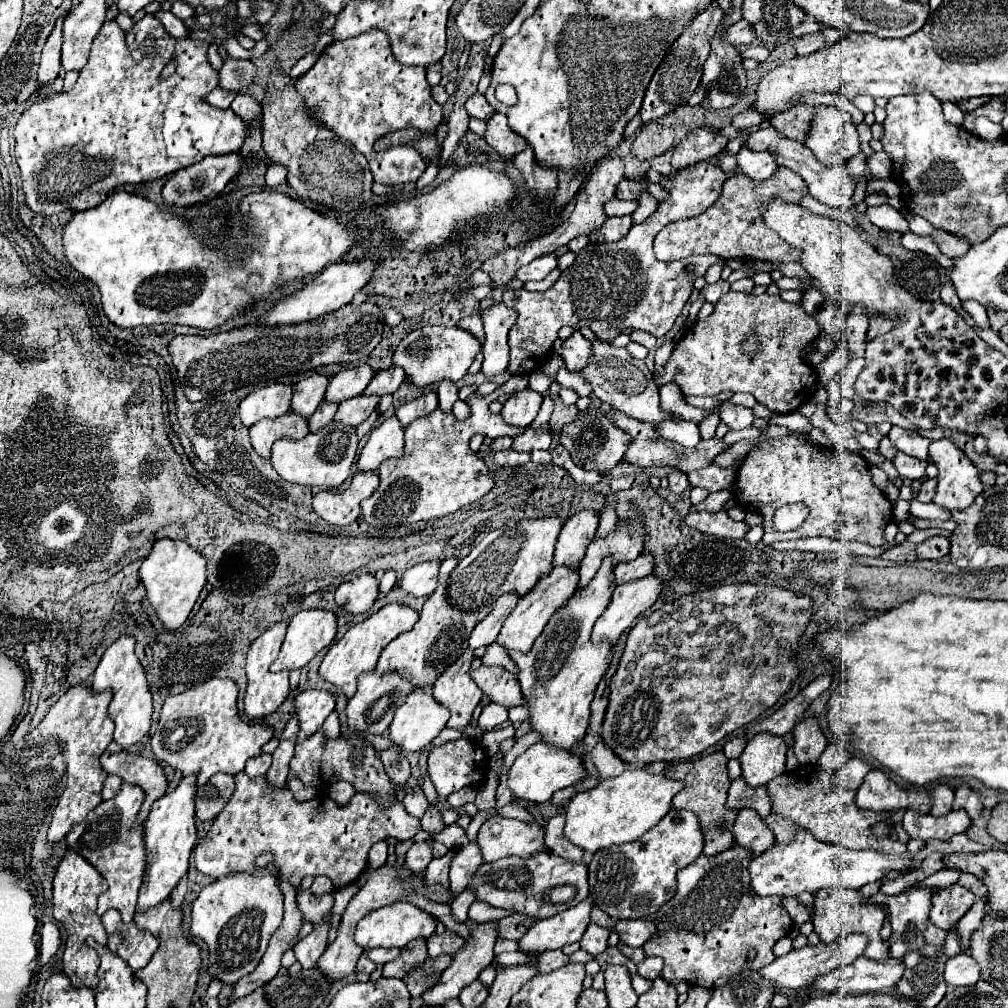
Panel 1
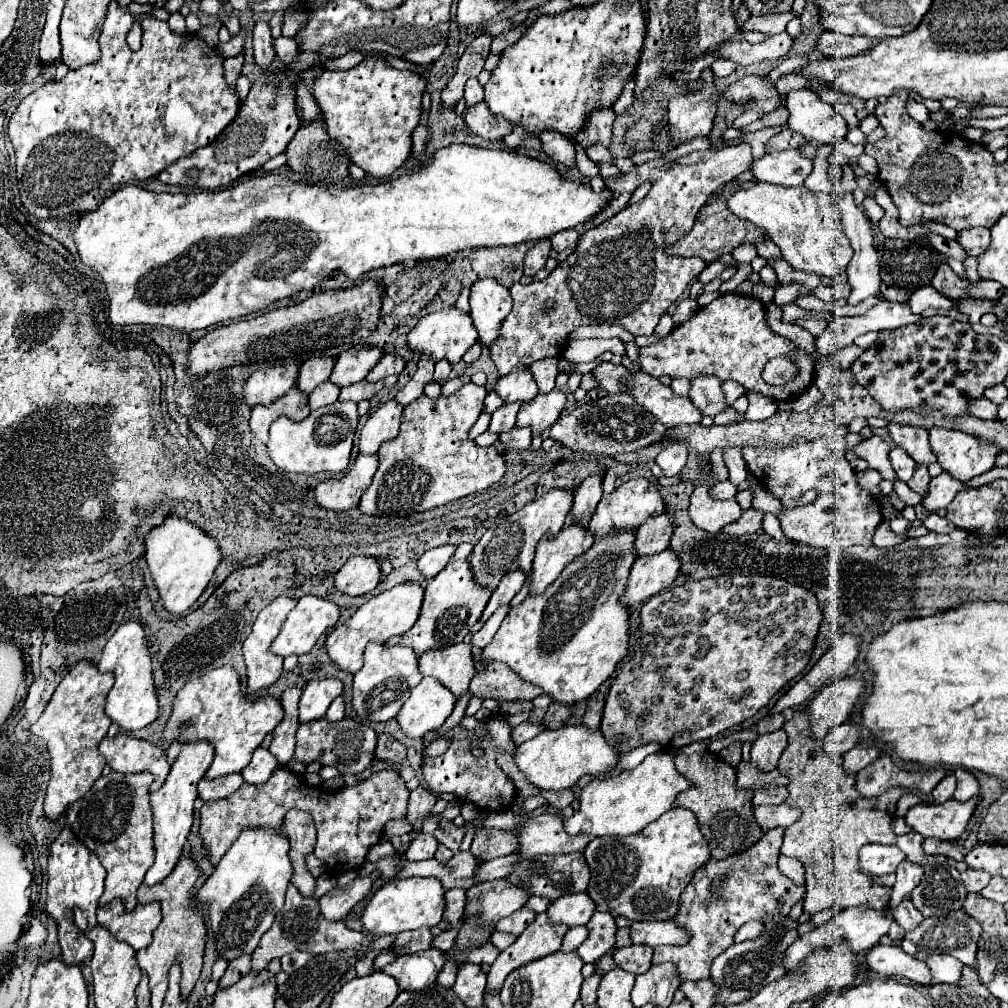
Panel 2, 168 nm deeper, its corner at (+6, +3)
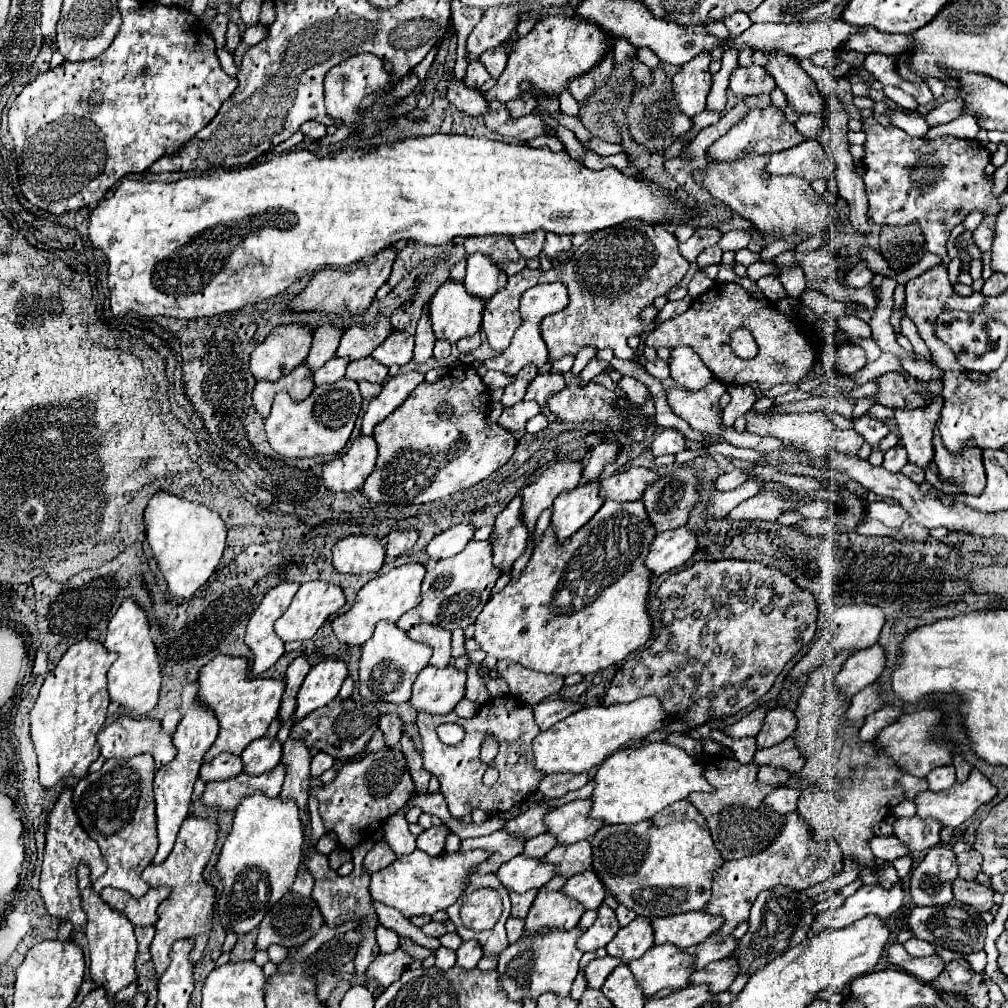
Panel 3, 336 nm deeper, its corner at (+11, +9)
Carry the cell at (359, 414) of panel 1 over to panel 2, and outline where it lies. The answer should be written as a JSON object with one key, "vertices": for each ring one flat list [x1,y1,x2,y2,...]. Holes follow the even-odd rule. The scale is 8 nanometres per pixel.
{"vertices":[[359,382,359,384,351,384,351,386,345,386,343,390,341,390,341,394,339,394,339,400,341,402,347,402,347,400,351,400,351,402,361,402,361,400,369,400,369,398,373,398,379,390,383,388,383,382,375,382,375,384,369,384,369,382]]}

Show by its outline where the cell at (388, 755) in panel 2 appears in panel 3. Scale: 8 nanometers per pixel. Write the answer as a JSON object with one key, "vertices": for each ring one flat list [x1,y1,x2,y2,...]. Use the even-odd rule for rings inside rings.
{"vertices":[[384,714,380,718,380,730,384,732,384,740,386,746,396,746,400,742,402,736,402,720,398,714]]}

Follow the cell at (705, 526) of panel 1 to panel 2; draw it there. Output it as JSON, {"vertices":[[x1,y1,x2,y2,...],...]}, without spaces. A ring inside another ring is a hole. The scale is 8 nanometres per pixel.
{"vertices":[[749,508,749,510,745,510,745,512,741,514,741,518,737,518,735,522,731,522,731,524,727,524,727,526,723,526,721,530,723,530,725,534,731,534,731,536,751,534,751,532,757,532,757,530,761,528,761,518,763,518,763,512]]}

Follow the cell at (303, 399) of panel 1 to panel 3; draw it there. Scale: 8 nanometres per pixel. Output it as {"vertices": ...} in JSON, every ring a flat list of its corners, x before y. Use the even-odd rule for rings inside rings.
{"vertices":[[326,324,326,326,320,326,314,330,312,348,306,358,310,370,316,370,318,366,326,364,336,354,340,338,342,338,342,330,334,324]]}

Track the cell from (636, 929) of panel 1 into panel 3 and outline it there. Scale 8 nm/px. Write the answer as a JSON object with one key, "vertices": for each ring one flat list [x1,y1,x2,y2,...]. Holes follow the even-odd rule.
{"vertices":[[688,912,676,914,668,918,652,920,654,938,658,944,670,942,680,948,690,948,706,938,710,938,716,930,722,928,722,916,712,916,708,912]]}

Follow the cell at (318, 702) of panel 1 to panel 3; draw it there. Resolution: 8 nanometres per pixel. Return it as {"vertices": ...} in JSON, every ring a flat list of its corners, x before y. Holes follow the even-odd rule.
{"vertices":[[326,660,312,666,298,692,296,718,304,718,316,708,322,708,332,702,338,696,346,676,348,666,342,660]]}

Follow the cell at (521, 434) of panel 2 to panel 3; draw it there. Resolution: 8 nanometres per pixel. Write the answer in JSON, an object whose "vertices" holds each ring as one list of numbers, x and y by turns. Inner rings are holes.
{"vertices":[[522,400,522,402,514,404,514,406,504,408,498,424,500,424,502,428,510,430,510,432,520,432,520,430,524,430,526,422,528,422,530,418,534,418,536,414,540,414,540,412,542,412,542,408,540,408,536,402,524,402,524,400]]}

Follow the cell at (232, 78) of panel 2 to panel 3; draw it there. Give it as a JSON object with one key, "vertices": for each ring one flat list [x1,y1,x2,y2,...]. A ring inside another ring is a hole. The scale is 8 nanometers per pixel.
{"vertices":[[228,22,228,34,226,34,226,46,230,48,230,52,234,52,236,50,236,46,240,44,240,36,242,36,242,32,240,32,240,28,238,28,238,24,236,22]]}

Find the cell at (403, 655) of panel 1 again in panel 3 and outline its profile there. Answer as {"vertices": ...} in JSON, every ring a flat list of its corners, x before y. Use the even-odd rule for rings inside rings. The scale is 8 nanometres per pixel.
{"vertices":[[470,540,468,548,452,558,438,560,432,570,426,572,422,582,422,602,414,610,406,612,398,626,406,632,410,626,430,620,430,624,438,624,440,628,454,630,466,628,474,624,486,602,490,600,490,592,498,580,498,570,492,564,492,548,486,540]]}

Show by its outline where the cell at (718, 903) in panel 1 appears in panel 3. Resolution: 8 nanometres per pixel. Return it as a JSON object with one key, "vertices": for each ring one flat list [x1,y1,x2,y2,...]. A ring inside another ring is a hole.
{"vertices":[[798,812,788,814,786,828,782,828,782,836,778,836,776,842,766,852,742,858,742,860,724,862,724,866,716,872,714,884,712,884,712,898,710,898,710,904,706,906,706,912,710,912,714,916,722,916,724,926,718,932,714,932,714,936,710,936,710,940,706,940,694,948,686,948,686,952,694,952,694,956,698,956,696,968,700,970,714,960,724,960,724,958,732,956,734,948,738,946,738,940,732,936,732,930,738,924,748,920,750,908,762,890,774,888,776,884,792,886,796,890,810,888,814,884,826,882,828,878,840,874,842,866,844,866,842,860,844,860,844,854,840,852,838,844,834,844,834,840,828,838,824,842,816,842,808,824,800,818,800,814]]}

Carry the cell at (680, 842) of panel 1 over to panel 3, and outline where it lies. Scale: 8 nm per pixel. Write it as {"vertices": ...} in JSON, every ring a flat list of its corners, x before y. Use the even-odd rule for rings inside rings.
{"vertices":[[682,800,666,808,666,812,658,812,646,822,638,824,606,824,592,838,592,866,604,886,614,894,614,898,626,908,634,910,638,916,658,918,658,916,674,916,692,910,704,910,712,894,714,872,724,864,722,854,712,844,712,836,708,832,708,824,704,816,688,802]]}

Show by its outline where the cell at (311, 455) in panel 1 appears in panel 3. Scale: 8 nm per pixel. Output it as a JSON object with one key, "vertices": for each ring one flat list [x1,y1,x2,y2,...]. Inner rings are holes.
{"vertices":[[342,378,334,384,320,384,306,400,292,400,288,392,278,392,272,412,266,418,266,434,272,434,272,444,278,444,280,454,286,458,312,458,324,454,338,454,354,428,362,396,354,380]]}

